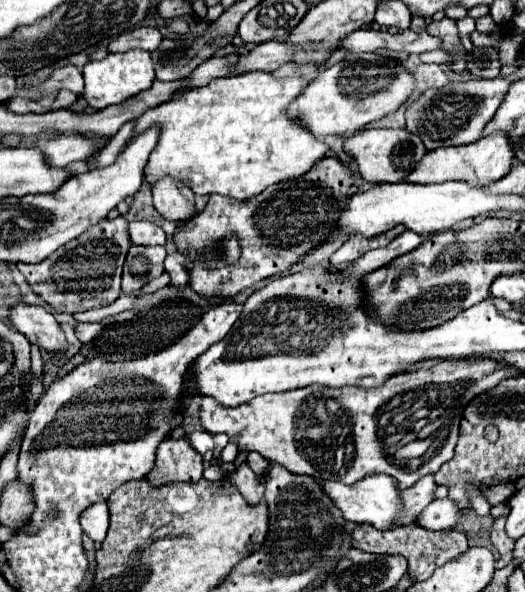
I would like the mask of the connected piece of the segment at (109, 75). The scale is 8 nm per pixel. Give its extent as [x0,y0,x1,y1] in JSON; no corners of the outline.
[83,49,155,109]

